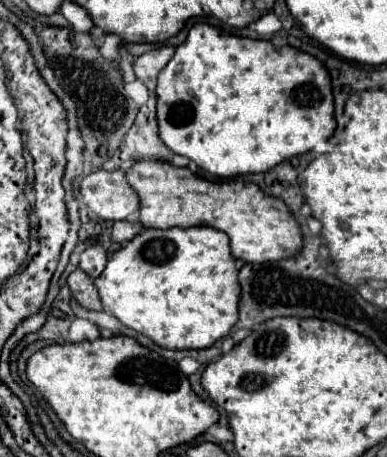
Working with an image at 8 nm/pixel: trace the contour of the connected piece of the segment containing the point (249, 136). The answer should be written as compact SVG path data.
M194 24L188 32L188 38L176 48L176 54L172 56L172 60L166 64L166 68L160 72L158 76L158 88L156 88L156 96L158 96L158 104L156 104L156 118L158 118L158 132L160 132L160 140L174 152L180 156L190 158L200 170L204 170L206 174L214 176L214 178L234 178L240 174L258 174L258 172L268 172L270 168L274 168L276 164L280 164L286 158L292 156L300 156L308 150L312 150L318 142L328 140L334 134L336 128L336 120L334 120L334 100L332 100L332 84L330 84L330 76L328 70L310 54L304 54L292 46L284 46L284 48L274 48L272 42L266 40L252 40L252 38L238 38L232 34L226 34L220 28L214 28L210 24Z

